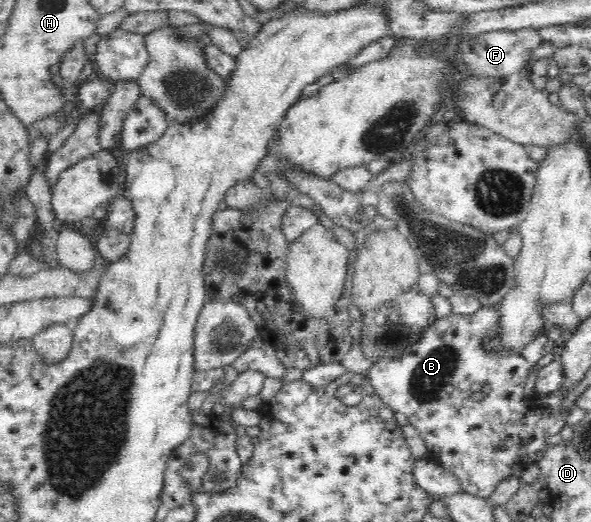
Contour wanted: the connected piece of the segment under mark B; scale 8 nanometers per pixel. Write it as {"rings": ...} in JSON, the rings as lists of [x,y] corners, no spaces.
{"rings":[[[493,306],[481,307],[471,315],[455,315],[450,313],[448,316],[439,318],[439,320],[436,319],[422,331],[419,341],[408,345],[403,349],[403,353],[377,358],[378,360],[374,362],[368,376],[370,384],[377,391],[383,404],[387,405],[395,413],[402,412],[407,416],[408,423],[416,429],[421,439],[425,441],[428,457],[433,458],[435,461],[439,461],[447,470],[456,474],[463,485],[465,493],[471,493],[483,498],[487,498],[501,480],[505,480],[507,476],[511,475],[511,466],[514,466],[515,464],[525,466],[528,463],[537,463],[538,460],[543,457],[544,451],[548,448],[546,445],[546,438],[550,435],[557,434],[563,428],[565,416],[567,416],[567,413],[569,412],[541,411],[539,407],[535,406],[532,399],[526,398],[523,395],[530,367],[533,367],[545,354],[553,352],[553,342],[546,334],[543,334],[543,338],[540,338],[539,342],[527,346],[525,350],[521,350],[519,354],[515,353],[513,357],[507,357],[507,360],[505,357],[499,357],[499,360],[497,361],[496,358],[487,356],[487,348],[491,348],[489,338],[493,336],[493,331],[496,330],[496,314],[492,313],[492,308]]]}

